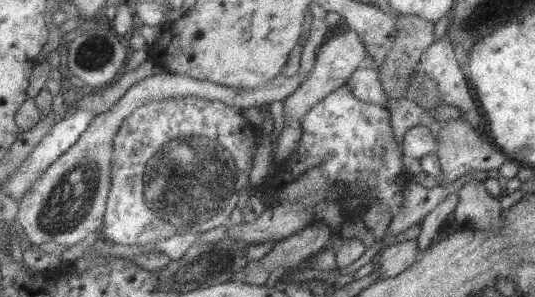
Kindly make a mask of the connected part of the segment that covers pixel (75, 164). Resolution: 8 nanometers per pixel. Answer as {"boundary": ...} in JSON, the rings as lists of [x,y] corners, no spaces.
{"boundary":[[[308,72],[296,73],[285,77],[278,73],[274,79],[266,81],[252,89],[228,87],[208,81],[198,81],[193,77],[160,73],[150,75],[132,84],[120,99],[103,113],[96,114],[86,130],[71,145],[48,165],[40,179],[22,195],[18,202],[16,226],[22,236],[36,249],[70,247],[84,239],[88,233],[98,230],[102,225],[105,205],[110,189],[110,166],[112,166],[112,142],[115,132],[122,121],[134,109],[149,101],[162,101],[170,97],[196,96],[208,100],[218,100],[230,107],[240,109],[258,107],[262,103],[281,102],[292,93]]]}

